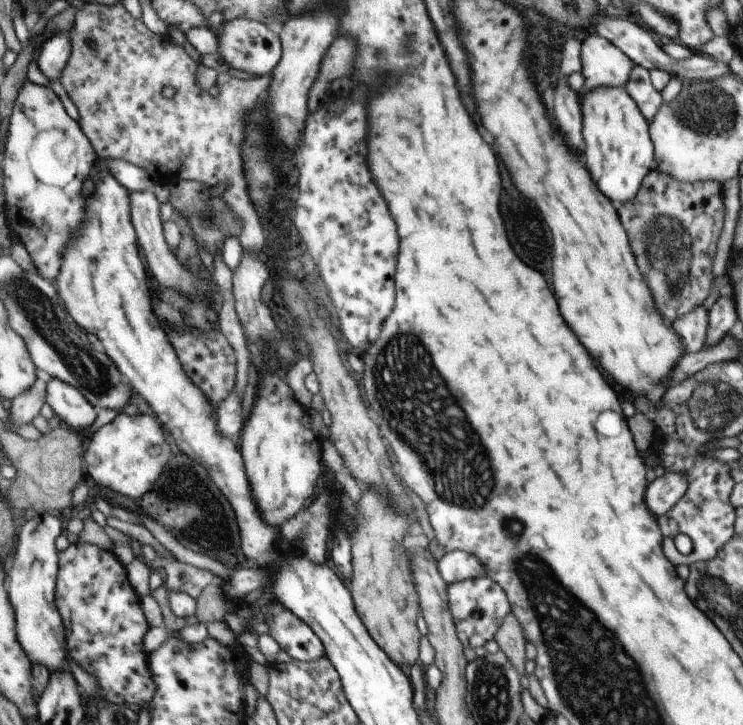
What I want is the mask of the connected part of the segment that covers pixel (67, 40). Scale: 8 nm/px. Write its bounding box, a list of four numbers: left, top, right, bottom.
[37,32,72,81]

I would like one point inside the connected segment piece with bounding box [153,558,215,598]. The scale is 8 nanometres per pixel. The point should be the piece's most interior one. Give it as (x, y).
(180, 577)

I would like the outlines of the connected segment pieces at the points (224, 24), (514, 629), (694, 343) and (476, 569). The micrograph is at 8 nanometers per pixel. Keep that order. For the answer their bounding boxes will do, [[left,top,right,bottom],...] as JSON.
[[213,18,281,76],[494,613,525,681],[672,306,708,354],[437,551,485,584]]

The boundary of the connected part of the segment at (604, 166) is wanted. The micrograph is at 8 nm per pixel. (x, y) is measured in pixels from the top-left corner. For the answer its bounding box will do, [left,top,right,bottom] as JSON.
[581,86,655,204]

